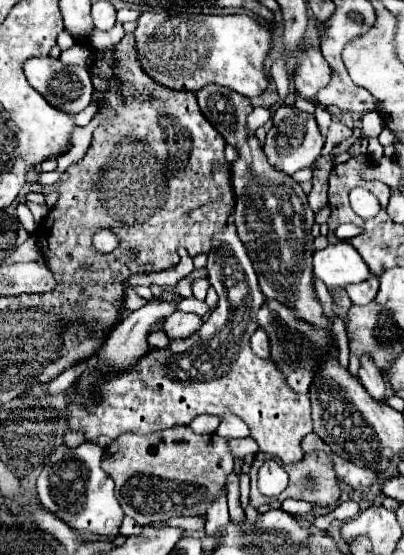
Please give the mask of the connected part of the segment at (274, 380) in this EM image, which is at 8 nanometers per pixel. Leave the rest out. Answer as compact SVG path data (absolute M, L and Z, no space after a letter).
M229 222L213 238L213 248L207 262L209 282L219 294L219 304L211 312L201 330L185 340L169 340L167 348L151 348L125 372L101 372L99 368L85 370L69 390L69 406L65 408L65 420L71 430L81 430L83 436L93 442L99 434L111 440L121 434L153 434L155 430L167 430L181 424L191 424L201 414L225 418L225 414L239 416L251 430L251 438L257 440L259 452L271 454L285 464L299 462L303 458L301 440L311 432L311 402L309 396L295 394L285 386L283 374L271 360L255 356L249 348L249 338L257 330L257 310L265 302L259 290L257 274L247 256L243 242L237 236L235 226Z

